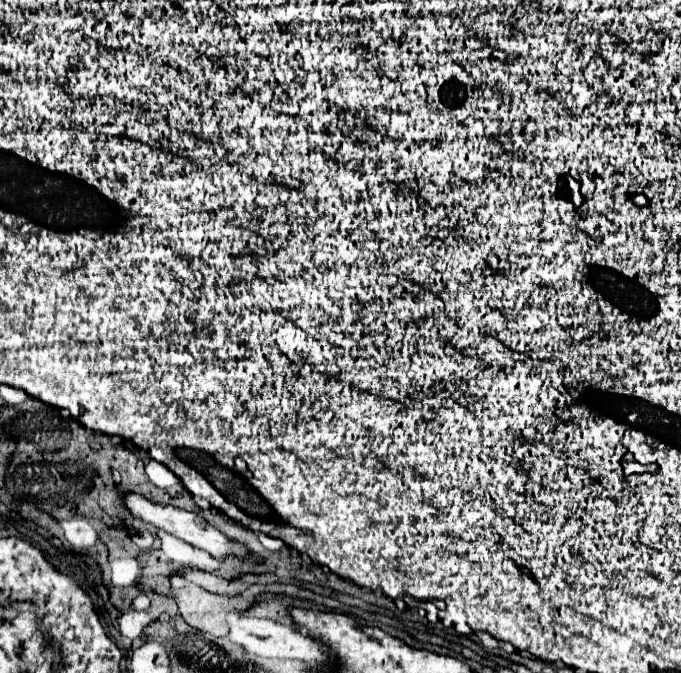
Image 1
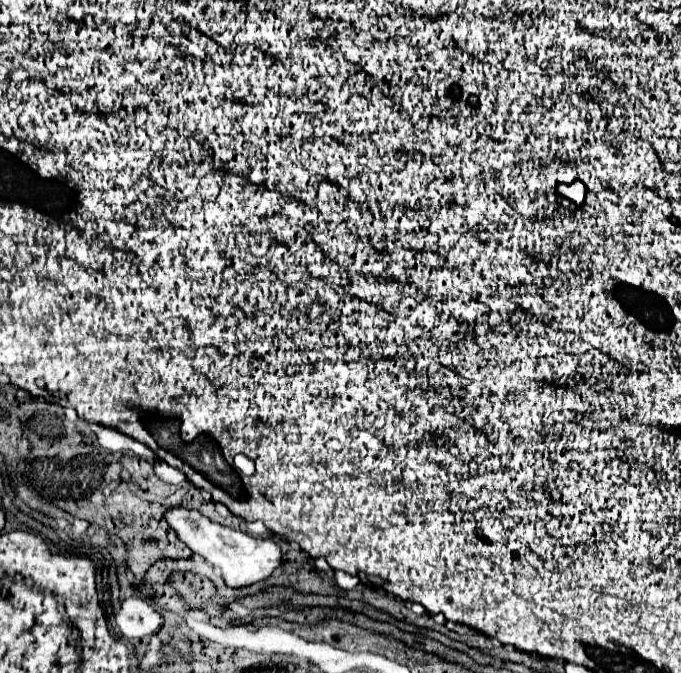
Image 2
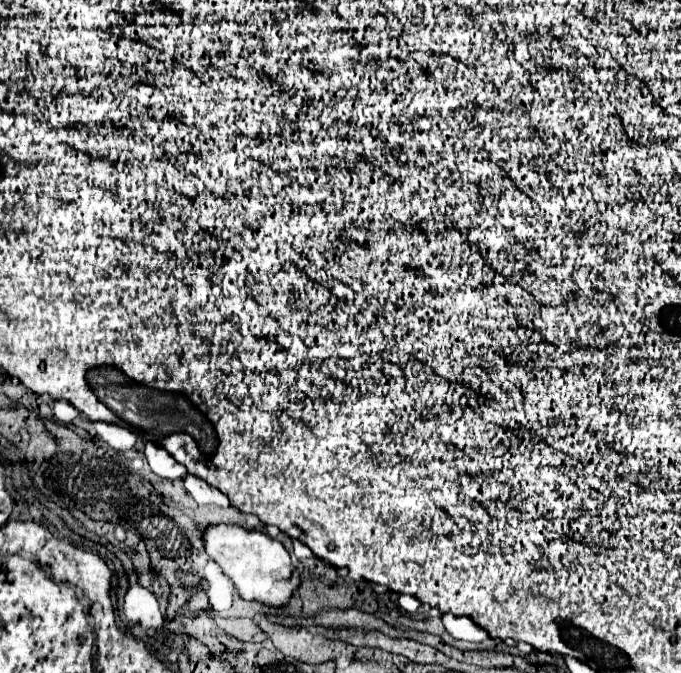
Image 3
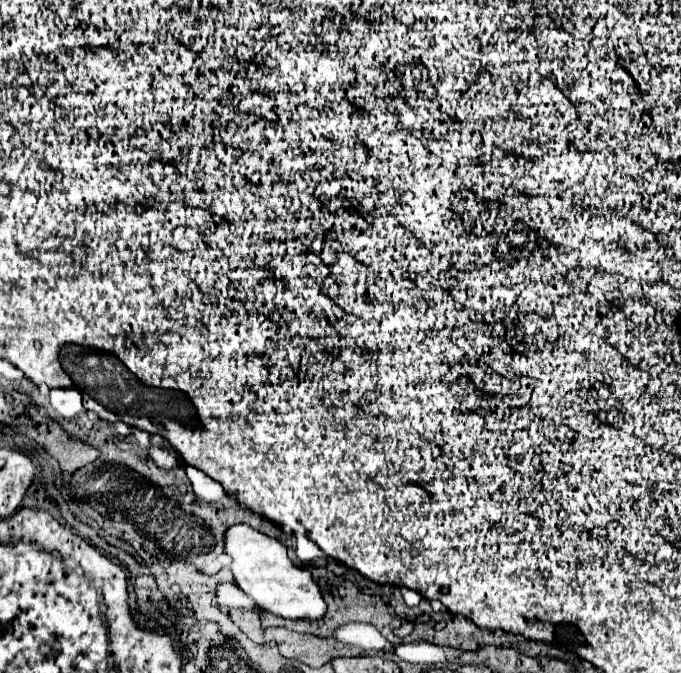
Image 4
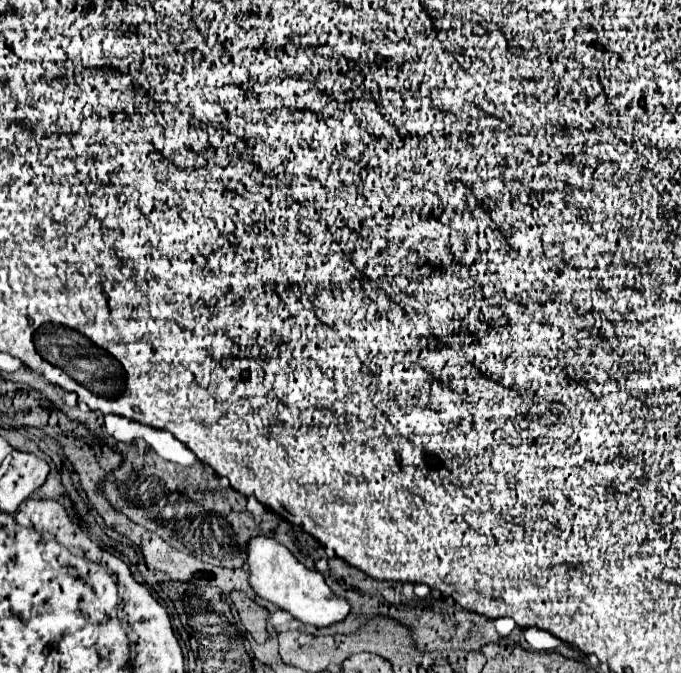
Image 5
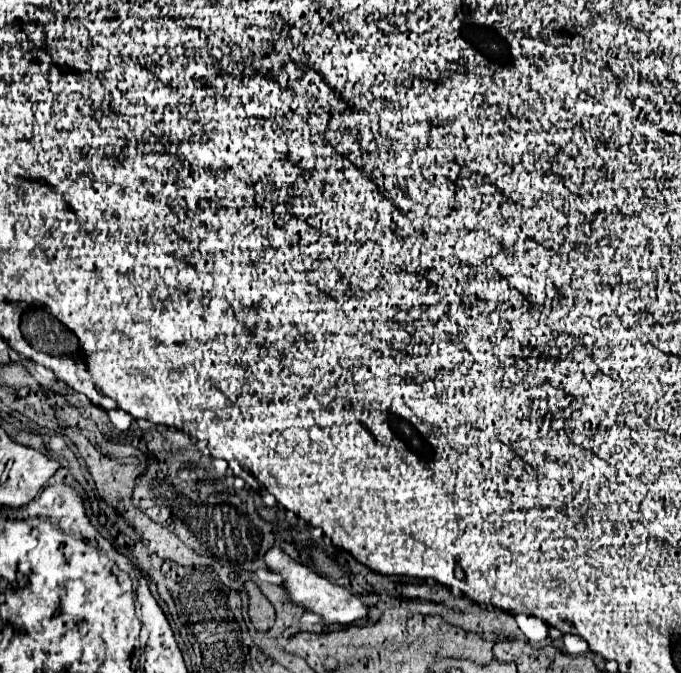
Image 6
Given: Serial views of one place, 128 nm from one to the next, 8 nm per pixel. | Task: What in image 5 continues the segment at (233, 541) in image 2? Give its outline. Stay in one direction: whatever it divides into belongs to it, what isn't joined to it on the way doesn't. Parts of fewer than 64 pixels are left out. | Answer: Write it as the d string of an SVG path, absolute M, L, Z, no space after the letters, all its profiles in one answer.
M254 536L246 544L246 566L248 566L248 582L256 596L272 602L274 606L290 612L302 624L312 626L330 626L340 622L350 612L346 600L336 598L332 590L326 586L324 578L316 570L308 570L302 562L294 558L294 554L284 548L280 542L268 536Z

